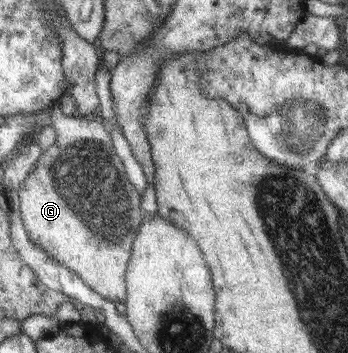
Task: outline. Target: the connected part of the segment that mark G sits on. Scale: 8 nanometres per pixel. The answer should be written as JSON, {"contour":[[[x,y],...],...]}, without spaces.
{"contour":[[[61,106],[51,107],[49,125],[56,131],[55,143],[43,152],[29,177],[19,190],[20,214],[30,240],[48,255],[58,259],[67,269],[78,275],[101,298],[117,304],[125,303],[127,271],[136,236],[146,217],[141,205],[145,191],[133,183],[121,151],[117,151],[117,135],[106,121],[94,117],[66,116]]]}

